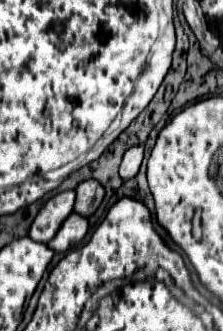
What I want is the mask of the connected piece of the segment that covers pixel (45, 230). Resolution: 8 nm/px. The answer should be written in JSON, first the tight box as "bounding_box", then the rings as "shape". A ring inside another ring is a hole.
{"bounding_box":[30,191,74,243],"shape":[[[64,191],[46,201],[46,205],[38,211],[32,227],[30,227],[30,239],[36,239],[40,243],[48,243],[64,223],[64,219],[74,211],[74,191]]]}

